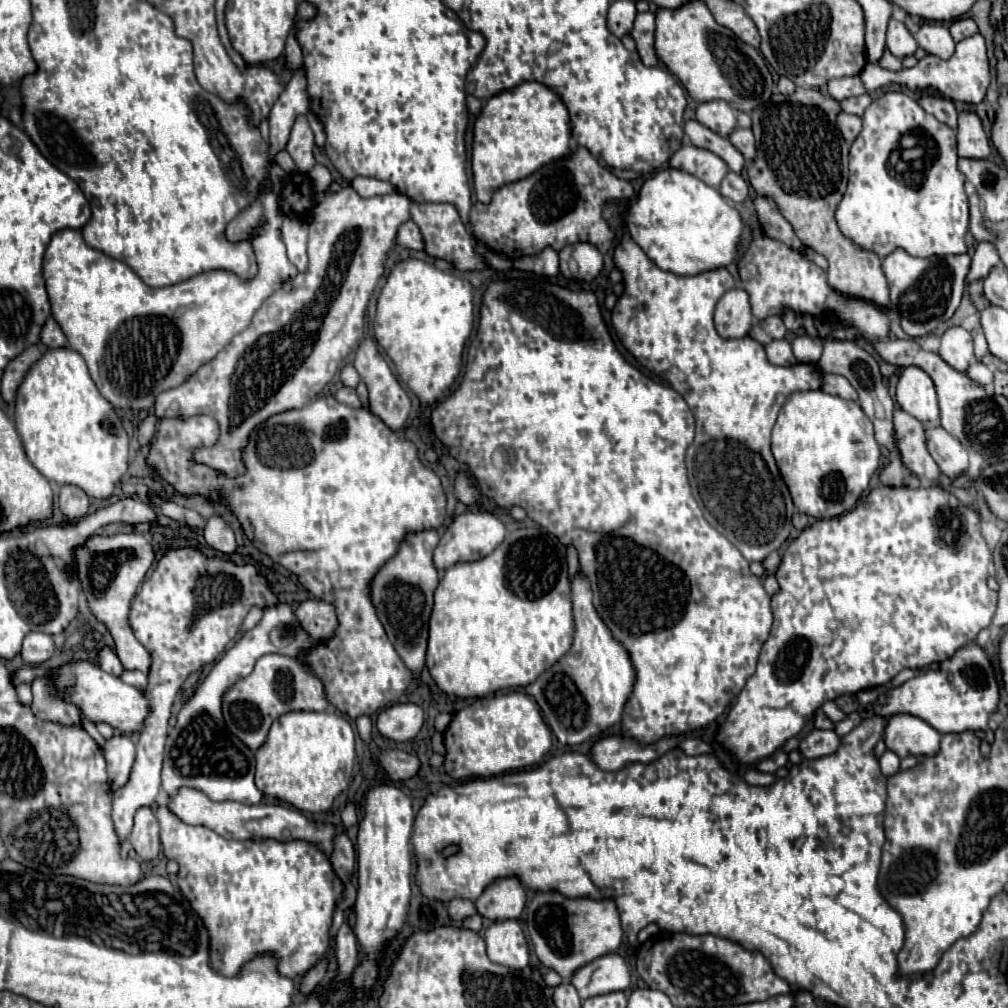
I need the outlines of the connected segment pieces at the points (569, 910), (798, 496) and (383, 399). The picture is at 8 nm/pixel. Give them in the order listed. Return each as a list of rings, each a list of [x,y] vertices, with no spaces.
[[[557,892],[535,894],[527,908],[527,930],[541,964],[555,970],[565,980],[595,958],[617,952],[623,938],[619,912],[613,900],[569,900]]]
[[[807,390],[807,392],[795,392],[787,398],[787,402],[781,406],[773,438],[771,438],[773,456],[777,460],[779,472],[791,492],[793,504],[807,516],[813,518],[835,518],[845,512],[849,512],[861,492],[869,486],[871,476],[879,468],[879,444],[873,438],[873,424],[869,418],[865,418],[861,406],[857,402],[849,402],[831,394],[825,394],[823,390]]]
[[[365,338],[365,340],[361,342],[361,346],[357,348],[353,366],[355,366],[355,370],[359,372],[361,380],[367,384],[371,412],[373,412],[375,416],[379,416],[391,430],[401,428],[401,426],[407,422],[407,416],[409,416],[409,410],[411,410],[411,400],[409,400],[407,392],[401,388],[401,384],[397,382],[397,378],[393,376],[391,368],[387,366],[385,358],[379,354],[377,344],[375,344],[371,338]]]

